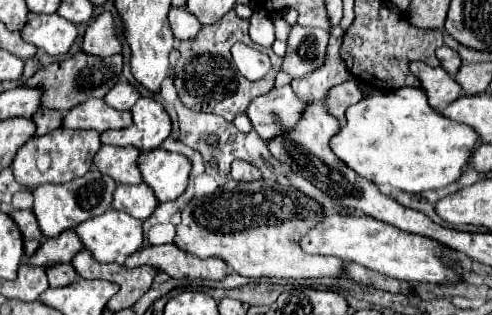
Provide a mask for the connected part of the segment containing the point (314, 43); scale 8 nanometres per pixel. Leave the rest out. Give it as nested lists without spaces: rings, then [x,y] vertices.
[[[293,25],[287,39],[287,55],[283,59],[283,71],[291,77],[303,77],[317,69],[325,59],[327,35],[321,29],[307,29]]]

